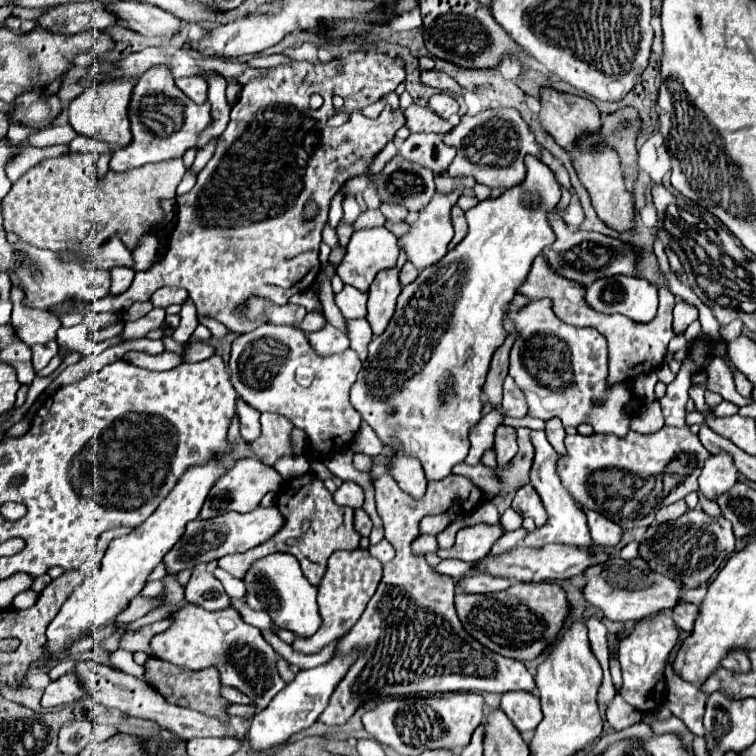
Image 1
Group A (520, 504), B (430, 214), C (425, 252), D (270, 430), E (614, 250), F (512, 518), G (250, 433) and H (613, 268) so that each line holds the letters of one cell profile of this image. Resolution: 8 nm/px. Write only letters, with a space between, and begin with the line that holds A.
A
B C
D
E H
F
G

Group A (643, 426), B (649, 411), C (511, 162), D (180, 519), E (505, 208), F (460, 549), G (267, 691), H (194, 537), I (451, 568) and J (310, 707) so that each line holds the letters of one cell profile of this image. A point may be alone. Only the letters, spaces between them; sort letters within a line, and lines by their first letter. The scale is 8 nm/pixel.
A B
C
D
E
F
G
H
I
J

